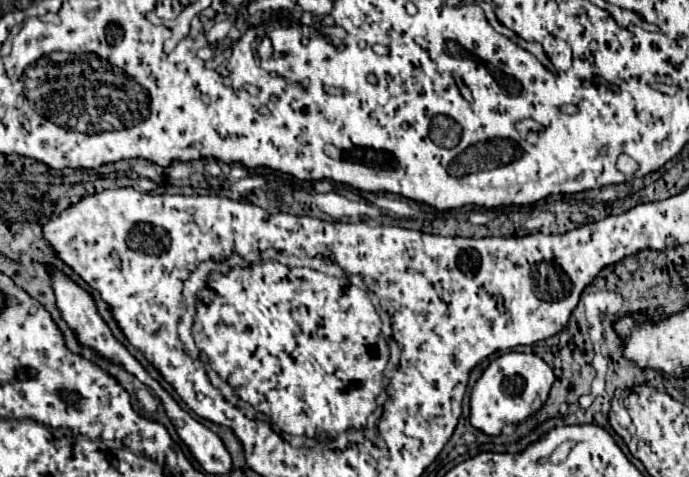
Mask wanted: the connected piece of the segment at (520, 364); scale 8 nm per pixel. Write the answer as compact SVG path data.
M506 352L494 358L482 372L472 388L470 396L470 424L490 436L500 434L500 420L512 420L514 424L524 422L546 402L548 392L554 384L552 368L536 354Z

